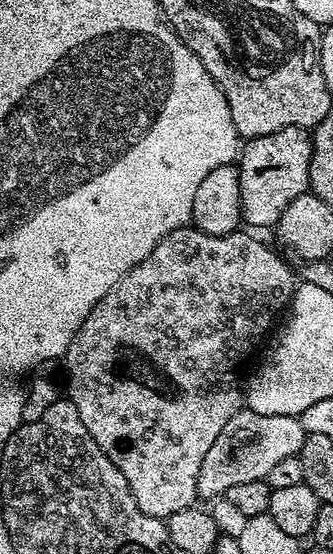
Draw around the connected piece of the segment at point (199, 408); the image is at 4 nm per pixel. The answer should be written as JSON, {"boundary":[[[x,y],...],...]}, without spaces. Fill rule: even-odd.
{"boundary":[[[187,224],[179,230],[173,230],[156,248],[152,248],[149,256],[139,266],[132,268],[120,281],[99,300],[96,308],[80,324],[80,332],[72,340],[70,347],[66,349],[64,363],[66,362],[66,390],[69,400],[76,404],[76,412],[80,412],[80,420],[84,420],[84,428],[96,440],[96,444],[116,464],[116,468],[128,480],[128,488],[140,508],[153,518],[163,520],[171,518],[176,512],[184,512],[195,505],[198,498],[198,477],[200,476],[200,464],[204,464],[204,455],[208,448],[212,448],[216,436],[224,432],[224,424],[232,420],[244,409],[244,374],[242,378],[242,365],[246,357],[258,346],[258,341],[270,330],[274,317],[290,305],[296,289],[296,274],[290,271],[290,266],[284,259],[273,254],[264,243],[250,234],[235,232],[228,236],[212,236],[203,230]]]}

